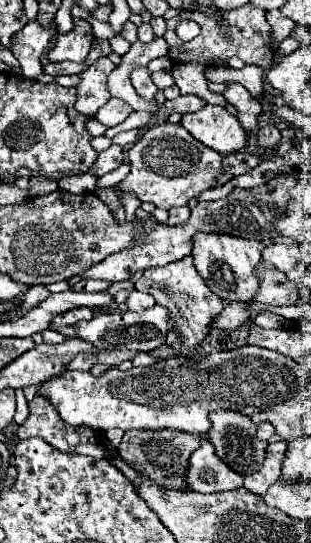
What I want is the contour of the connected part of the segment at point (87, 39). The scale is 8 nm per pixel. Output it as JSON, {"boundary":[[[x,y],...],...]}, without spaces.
{"boundary":[[[73,19],[73,29],[69,33],[59,33],[55,47],[47,53],[51,63],[75,61],[85,63],[93,45],[93,27],[85,19]]]}

